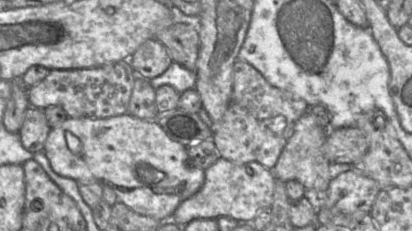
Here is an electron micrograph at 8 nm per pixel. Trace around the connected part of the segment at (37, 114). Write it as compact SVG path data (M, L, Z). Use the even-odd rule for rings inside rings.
M29 106L18 132L22 146L31 153L42 152L50 129L43 110Z

